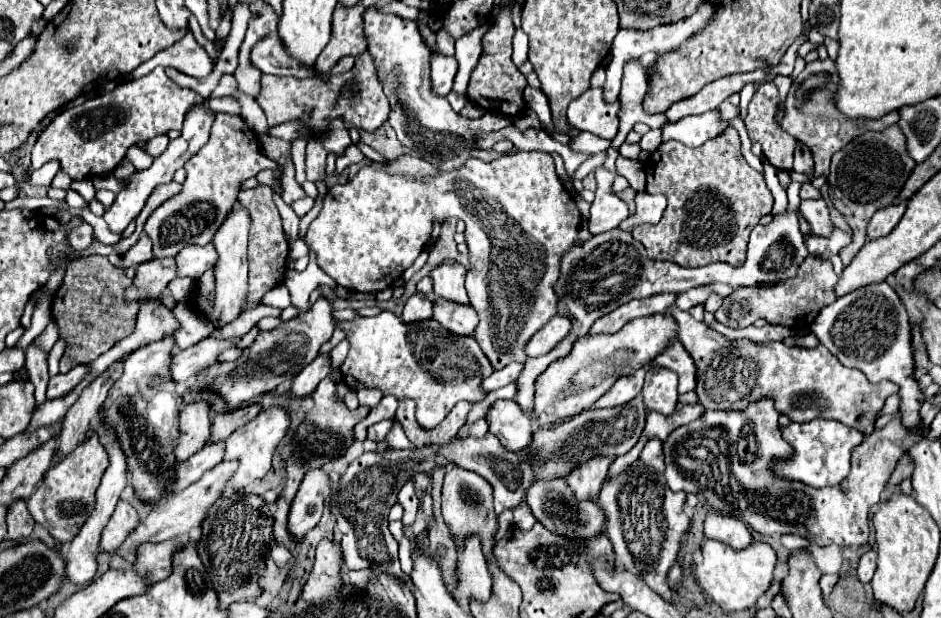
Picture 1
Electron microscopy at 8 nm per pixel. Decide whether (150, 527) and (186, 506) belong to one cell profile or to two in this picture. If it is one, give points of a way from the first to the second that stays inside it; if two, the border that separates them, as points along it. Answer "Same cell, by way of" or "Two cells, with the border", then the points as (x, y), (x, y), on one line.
Same cell, by way of (168, 516)

